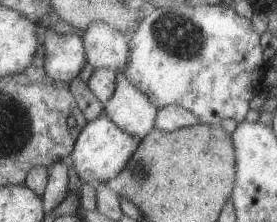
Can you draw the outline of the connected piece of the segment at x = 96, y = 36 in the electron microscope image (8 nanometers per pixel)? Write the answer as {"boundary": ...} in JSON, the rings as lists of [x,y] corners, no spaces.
{"boundary":[[[102,21],[91,22],[88,28],[82,34],[83,48],[86,53],[87,62],[92,64],[95,69],[112,69],[112,70],[123,70],[125,74],[125,66],[128,62],[129,46],[128,46],[128,36],[122,34],[120,31],[114,30],[110,25],[107,25]]]}

